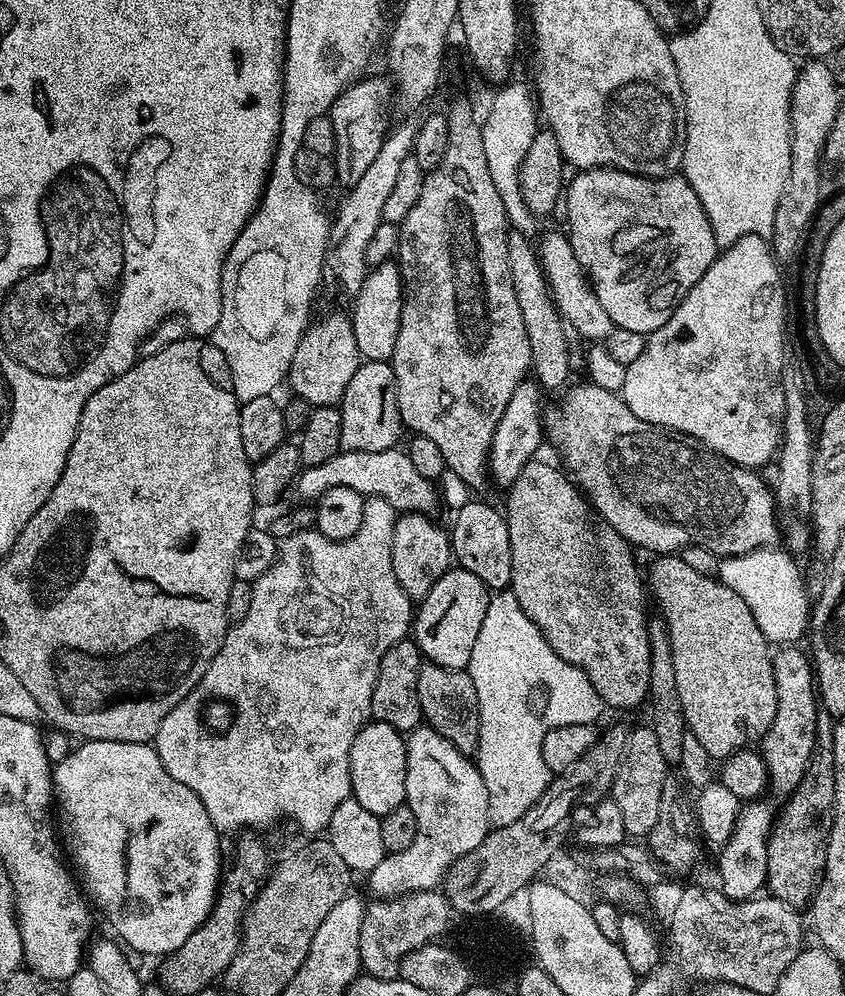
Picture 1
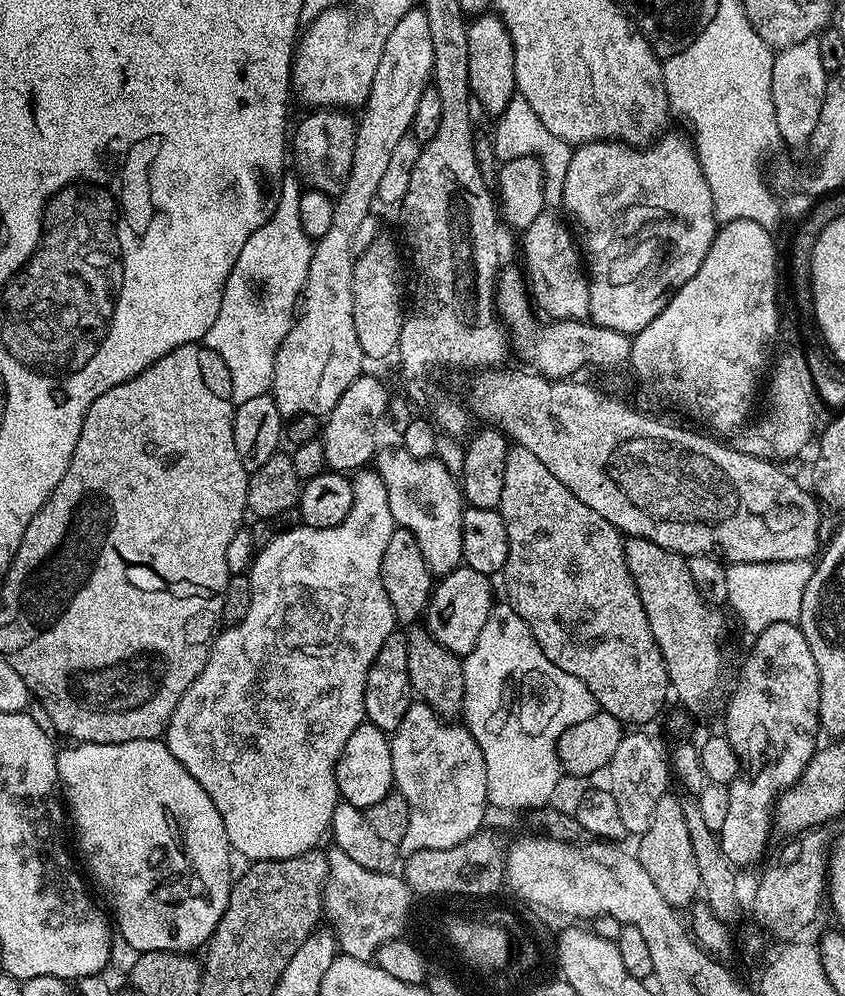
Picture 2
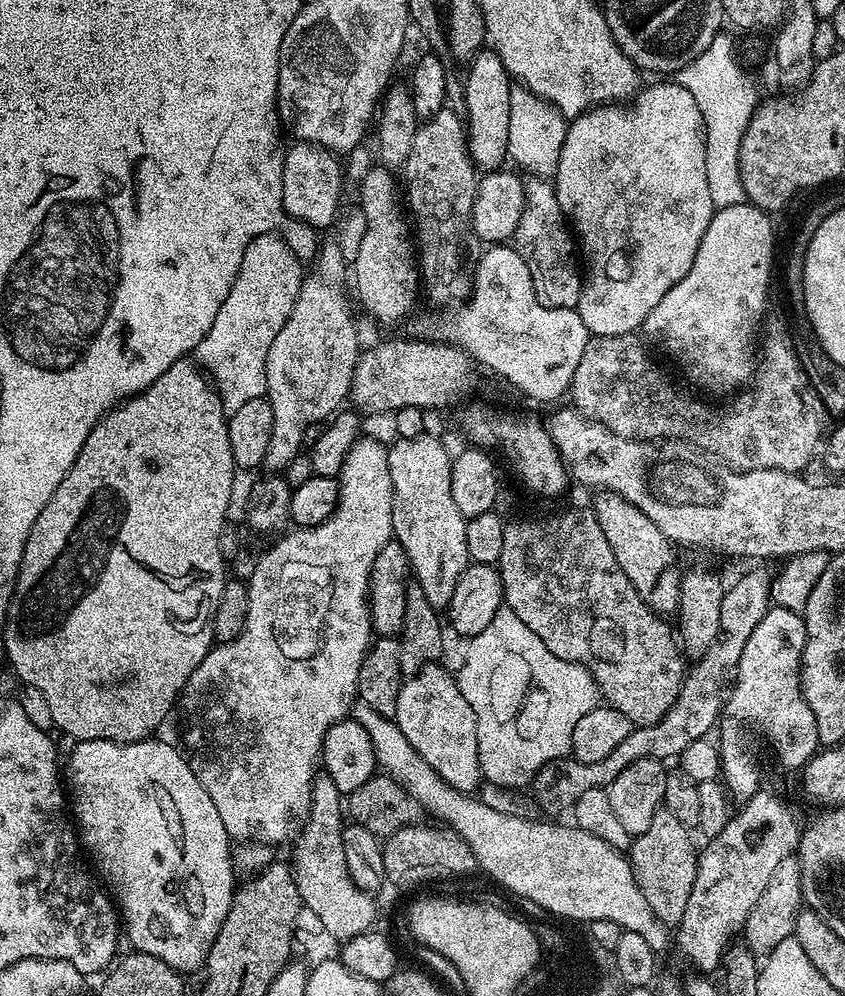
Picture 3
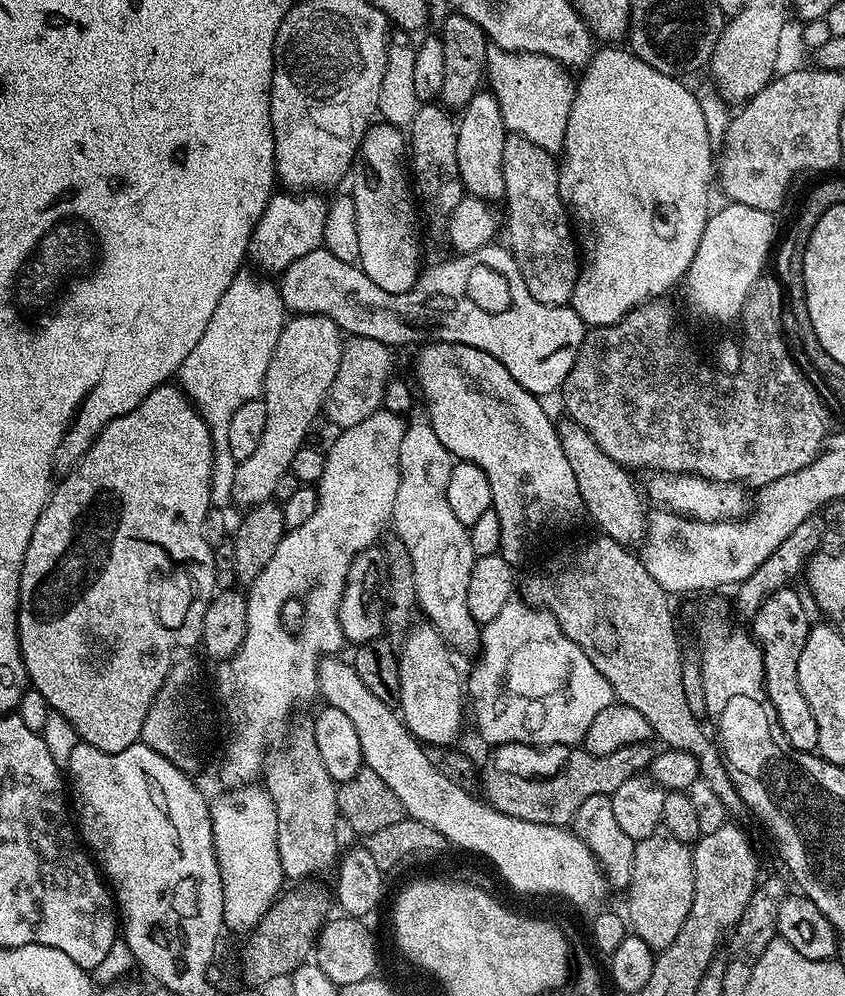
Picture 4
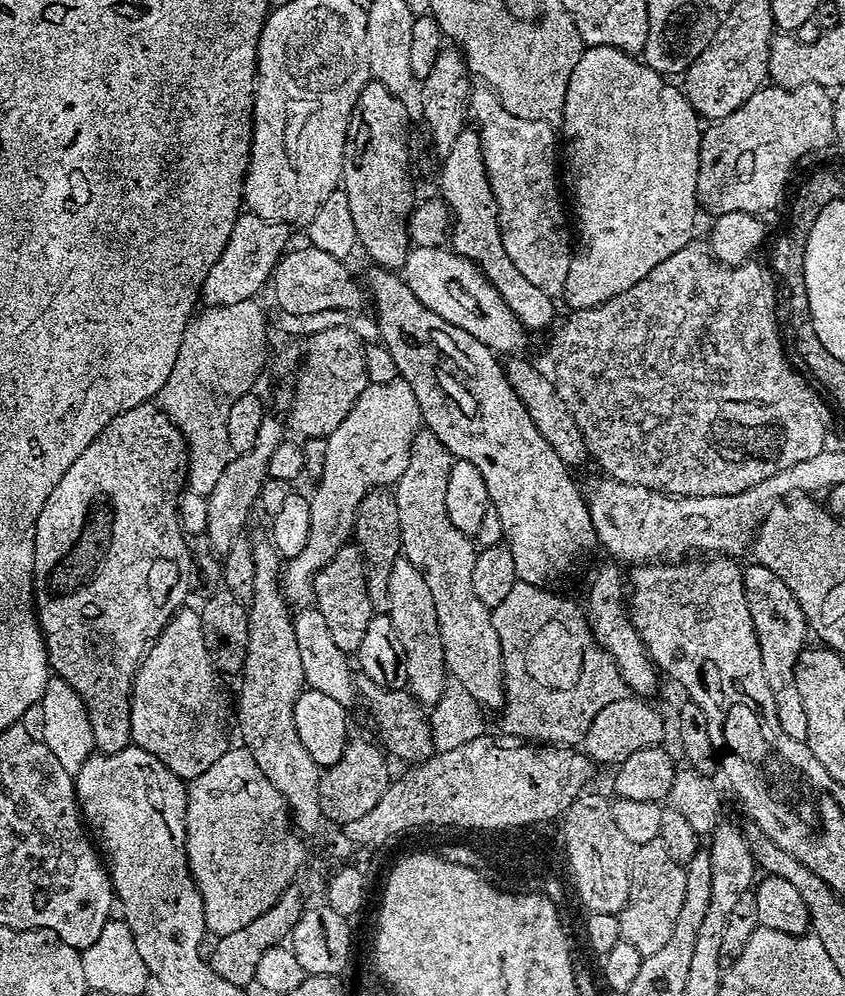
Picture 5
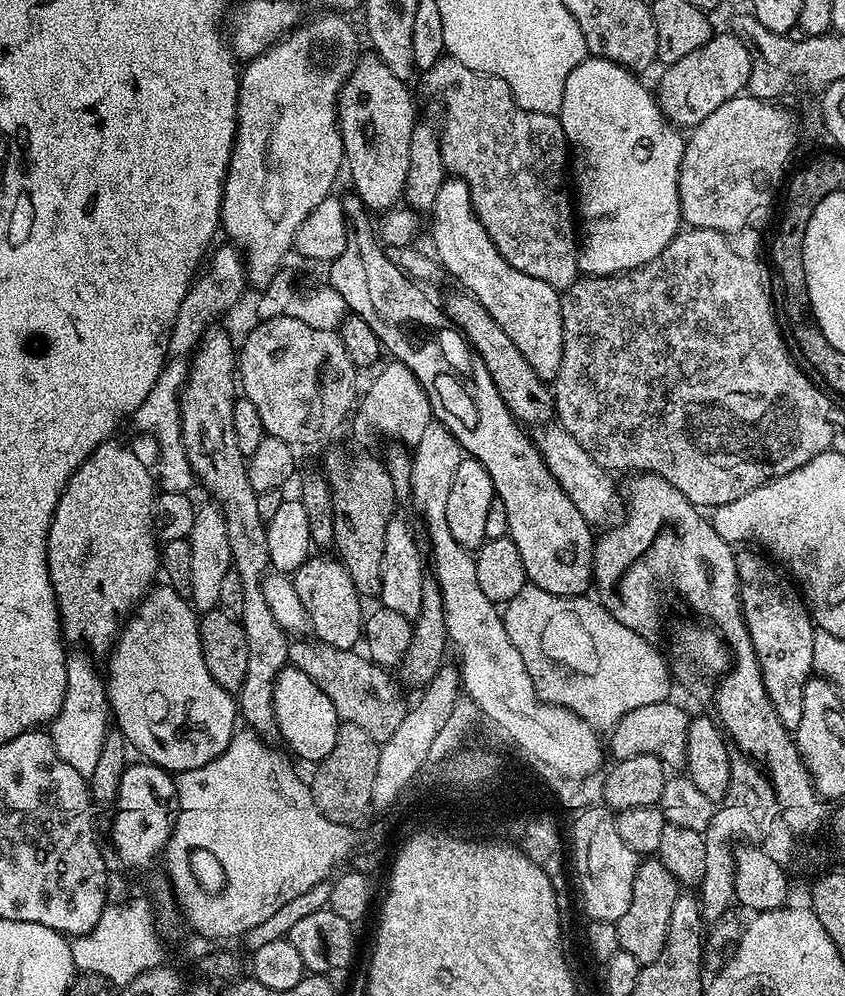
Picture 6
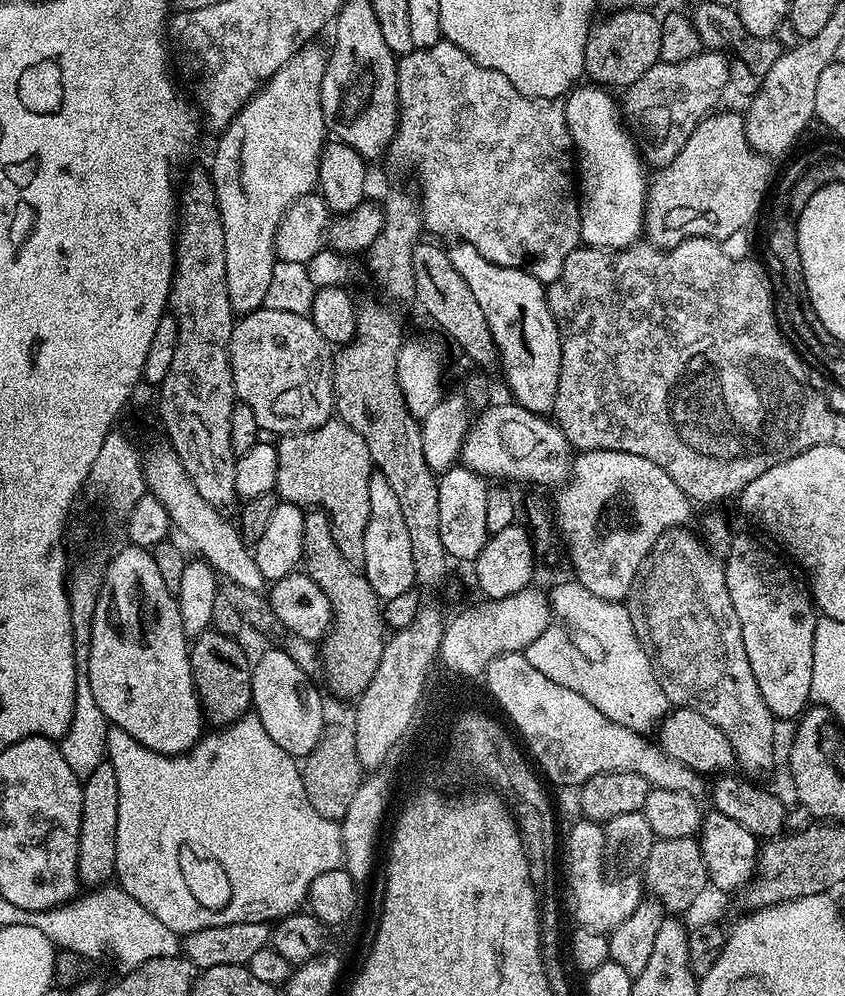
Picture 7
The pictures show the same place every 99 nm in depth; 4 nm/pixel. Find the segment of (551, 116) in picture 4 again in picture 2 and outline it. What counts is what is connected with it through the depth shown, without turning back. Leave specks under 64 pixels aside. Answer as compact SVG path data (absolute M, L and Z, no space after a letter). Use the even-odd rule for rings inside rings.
M520 95L512 97L510 106L495 121L496 124L496 156L497 161L503 162L522 158L523 156L534 156L544 167L544 199L547 207L552 210L559 209L564 202L564 187L566 186L566 170L570 170L570 158L573 149L565 142L559 140L546 126L542 126L542 121L538 119L538 114L530 110L530 102Z

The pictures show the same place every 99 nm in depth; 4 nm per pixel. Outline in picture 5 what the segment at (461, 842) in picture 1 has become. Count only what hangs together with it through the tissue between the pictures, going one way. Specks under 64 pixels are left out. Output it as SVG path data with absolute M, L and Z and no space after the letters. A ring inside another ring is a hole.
M403 558L394 562L394 570L390 572L390 606L386 615L392 619L396 631L396 642L408 675L407 687L422 705L436 706L443 698L446 679L438 610L434 610L434 598L430 586L426 586L426 578Z

